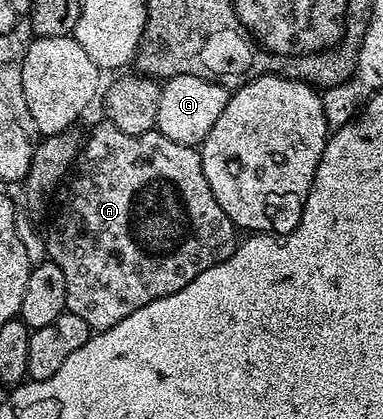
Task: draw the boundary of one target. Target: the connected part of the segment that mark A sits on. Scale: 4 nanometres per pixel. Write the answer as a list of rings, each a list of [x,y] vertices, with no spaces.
[[[101,122],[90,132],[86,141],[81,141],[76,152],[76,159],[72,165],[72,175],[65,185],[66,197],[62,200],[62,209],[54,216],[50,229],[45,229],[46,255],[49,263],[60,266],[64,273],[64,290],[66,291],[66,311],[76,314],[76,318],[84,318],[91,330],[103,332],[116,322],[124,322],[128,314],[136,314],[140,306],[148,306],[160,298],[168,298],[168,294],[176,294],[192,282],[192,278],[200,278],[204,270],[224,262],[234,253],[236,247],[236,229],[234,223],[220,210],[220,202],[212,194],[212,186],[208,186],[208,178],[204,178],[204,166],[202,154],[198,148],[189,148],[180,142],[172,142],[172,138],[164,138],[160,131],[145,132],[139,136],[124,134],[116,125],[109,122]]]

